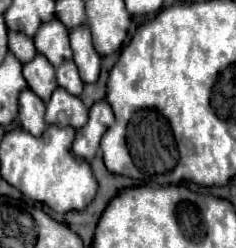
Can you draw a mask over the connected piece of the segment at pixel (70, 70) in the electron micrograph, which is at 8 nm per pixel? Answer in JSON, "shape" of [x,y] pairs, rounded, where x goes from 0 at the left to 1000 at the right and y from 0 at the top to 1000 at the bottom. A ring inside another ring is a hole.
{"shape":[[[309,242],[267,250],[233,290],[242,290],[242,339],[250,339],[258,355],[292,363],[292,379],[326,379],[326,387],[343,379],[352,331],[343,331],[343,315],[335,315],[335,298],[326,298],[326,266],[318,266]]]}

